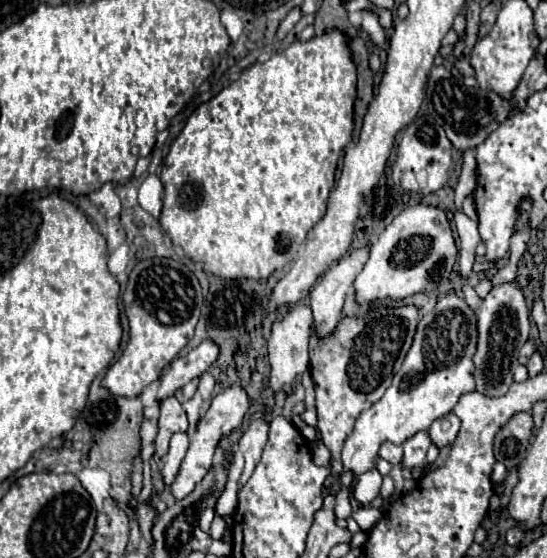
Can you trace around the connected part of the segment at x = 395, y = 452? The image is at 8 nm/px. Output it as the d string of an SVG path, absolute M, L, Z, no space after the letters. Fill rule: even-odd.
M383 442L379 448L379 456L391 464L399 464L401 462L401 446L397 446L393 442Z

